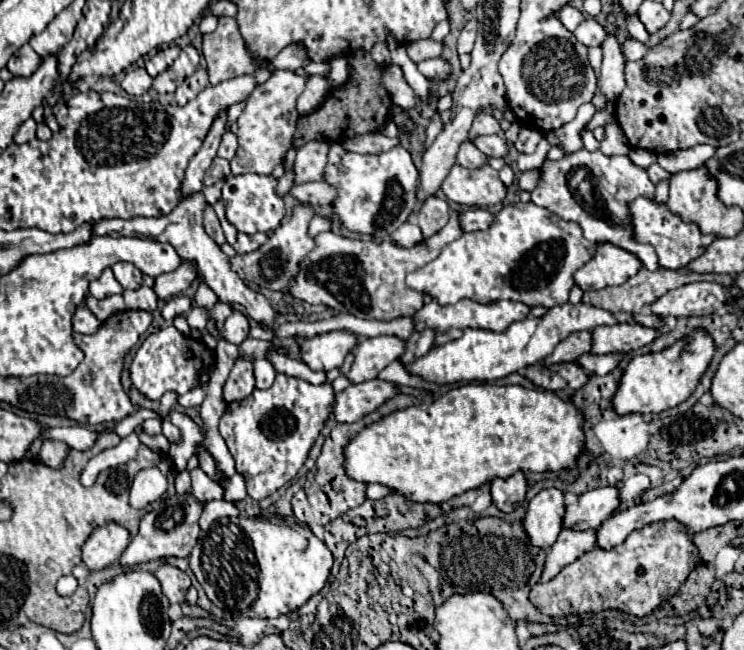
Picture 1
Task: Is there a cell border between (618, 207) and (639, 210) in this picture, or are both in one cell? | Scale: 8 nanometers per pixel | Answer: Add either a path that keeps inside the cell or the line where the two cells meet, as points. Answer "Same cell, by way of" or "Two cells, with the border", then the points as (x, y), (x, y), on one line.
Two cells, with the border (654, 199), (636, 198), (630, 204), (630, 218), (634, 225), (634, 238), (639, 243), (651, 244), (655, 248), (661, 267)

